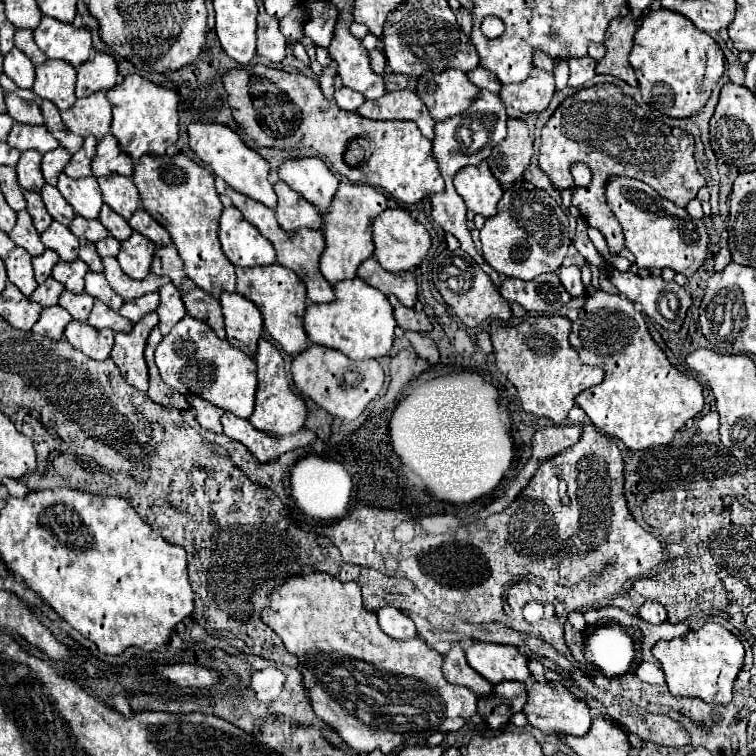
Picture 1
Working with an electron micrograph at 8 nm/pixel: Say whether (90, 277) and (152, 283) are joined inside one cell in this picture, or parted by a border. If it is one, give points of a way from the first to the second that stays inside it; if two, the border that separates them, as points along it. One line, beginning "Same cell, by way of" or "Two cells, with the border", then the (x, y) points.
Two cells, with the border (102, 273), (104, 274), (104, 277), (106, 277), (108, 285), (124, 301)

